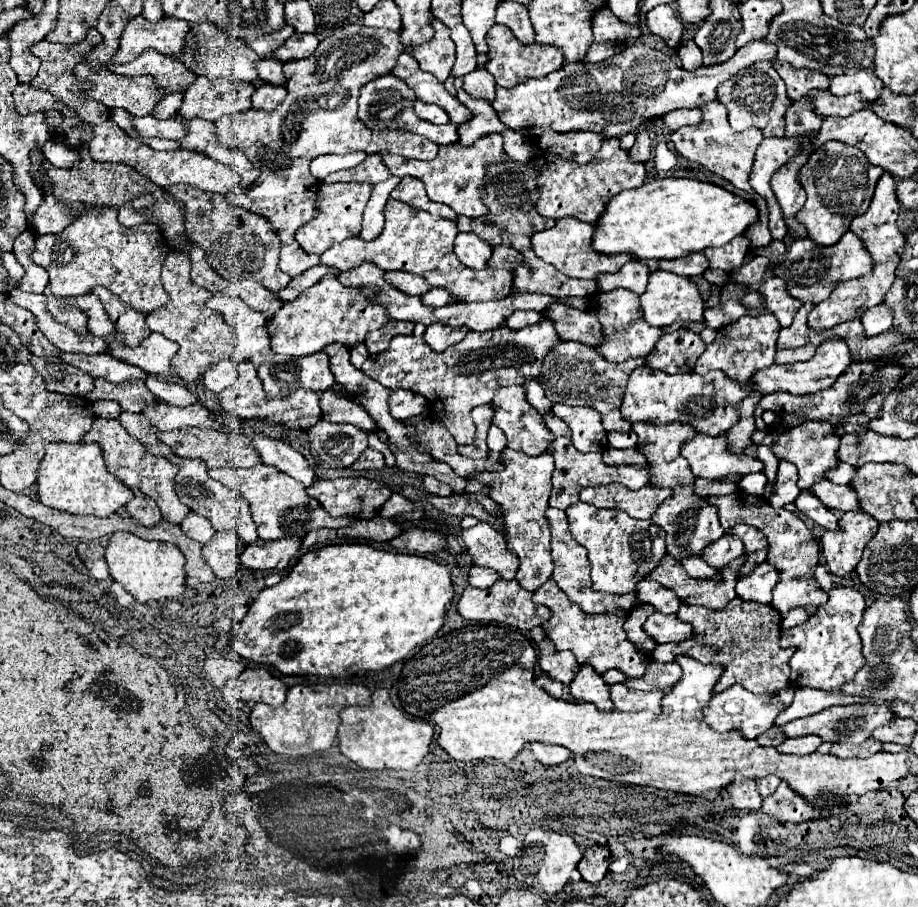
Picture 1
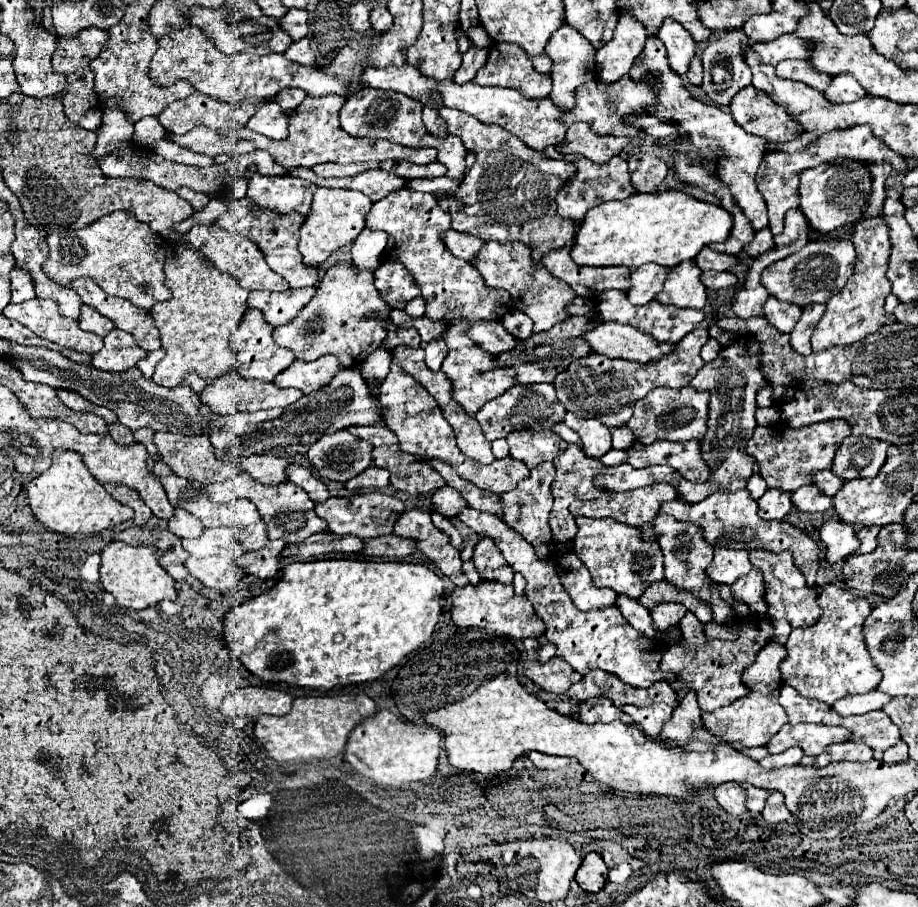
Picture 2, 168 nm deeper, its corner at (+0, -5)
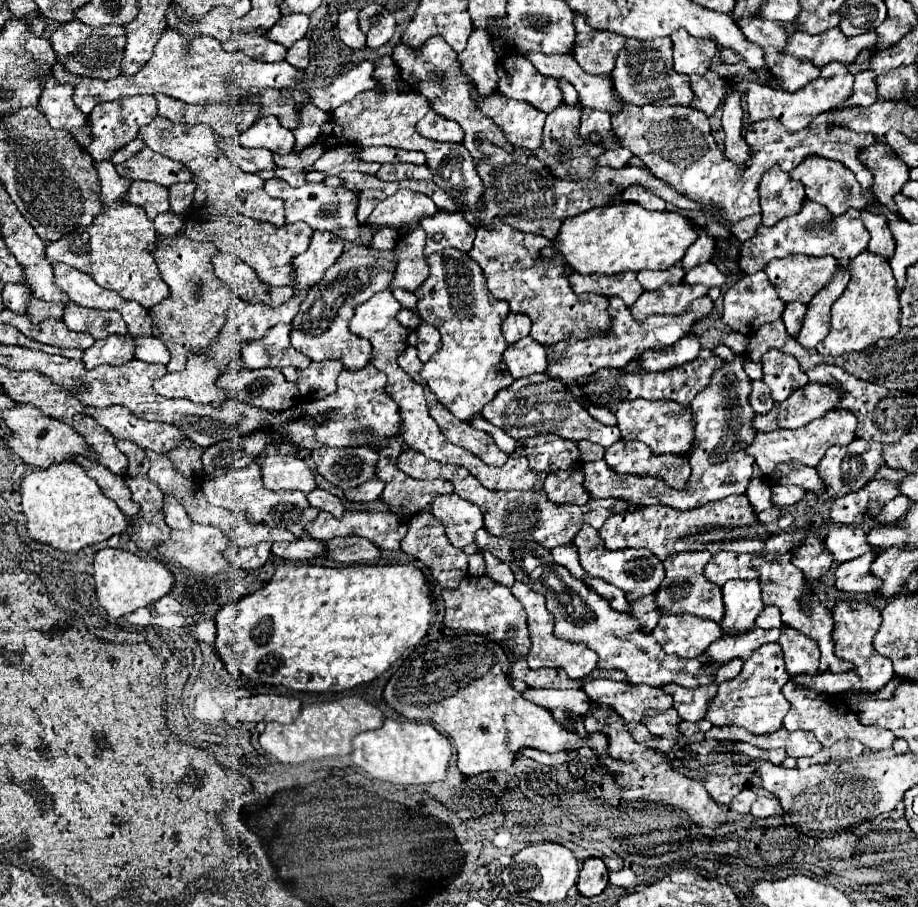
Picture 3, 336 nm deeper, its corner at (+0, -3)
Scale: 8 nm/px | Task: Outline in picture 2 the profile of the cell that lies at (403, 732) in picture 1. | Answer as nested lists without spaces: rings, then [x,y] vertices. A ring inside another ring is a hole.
[[[378,710],[374,718],[366,718],[352,730],[344,758],[358,774],[374,780],[380,786],[398,788],[434,776],[440,754],[440,738],[440,732],[432,726],[404,722],[390,710]]]

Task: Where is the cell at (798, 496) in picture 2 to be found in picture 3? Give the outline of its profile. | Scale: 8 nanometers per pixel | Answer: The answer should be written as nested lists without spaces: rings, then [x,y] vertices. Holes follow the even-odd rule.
[[[772,486],[772,504],[776,506],[790,506],[790,504],[796,504],[804,498],[804,490],[802,488],[796,488],[796,486]]]

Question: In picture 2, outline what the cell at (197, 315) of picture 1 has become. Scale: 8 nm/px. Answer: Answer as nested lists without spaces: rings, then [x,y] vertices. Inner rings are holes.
[[[172,242],[168,246],[164,274],[166,286],[172,290],[172,298],[152,306],[150,312],[156,320],[166,356],[158,362],[152,380],[168,388],[180,386],[186,372],[196,372],[208,382],[216,380],[236,364],[228,340],[246,312],[244,302],[248,298],[248,290],[238,286],[230,274],[220,272],[216,266],[208,266],[200,250],[192,250],[190,244],[180,242]]]

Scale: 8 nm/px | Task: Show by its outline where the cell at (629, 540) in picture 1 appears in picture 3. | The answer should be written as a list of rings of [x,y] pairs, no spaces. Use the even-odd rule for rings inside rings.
[[[584,526],[580,528],[580,532],[574,538],[574,546],[578,548],[580,554],[580,564],[582,568],[596,578],[602,578],[614,586],[618,586],[620,590],[624,590],[628,602],[634,602],[646,594],[656,592],[656,588],[660,588],[662,580],[664,580],[664,568],[662,568],[662,560],[658,556],[652,556],[652,552],[648,552],[648,548],[624,548],[624,550],[608,550],[604,546],[604,542],[598,536],[598,530],[592,526]]]

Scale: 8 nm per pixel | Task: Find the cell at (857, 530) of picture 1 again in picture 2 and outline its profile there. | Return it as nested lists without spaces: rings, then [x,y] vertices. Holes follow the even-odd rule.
[[[866,526],[858,530],[858,538],[860,538],[860,550],[856,550],[856,554],[868,554],[876,548],[876,536],[878,536],[878,526]]]

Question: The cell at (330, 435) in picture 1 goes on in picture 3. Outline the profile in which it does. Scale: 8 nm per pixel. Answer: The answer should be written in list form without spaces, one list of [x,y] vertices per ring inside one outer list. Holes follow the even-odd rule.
[[[316,448],[312,450],[316,470],[334,486],[354,488],[376,474],[378,452],[374,448]]]

